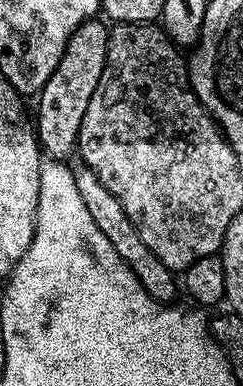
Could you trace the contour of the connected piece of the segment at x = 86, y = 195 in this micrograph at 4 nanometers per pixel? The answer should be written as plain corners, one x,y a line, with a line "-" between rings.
82,164
76,166
73,173
77,193
81,195
81,201
85,204
85,209
89,211
89,216
93,216
93,224
97,224
97,228
101,228
102,234
109,239
109,244
113,244
117,256
121,256
121,260
125,260
125,264
131,269
133,276
137,276
141,288
145,288
145,292
149,292
149,296
153,296
155,302
174,303
171,301
175,298
175,286
177,290
176,275
168,266
161,264
161,260
157,260
157,256
153,256
153,252
149,252
145,240
141,240
141,236
137,236
137,228
133,228
133,220
129,220
129,216
125,216
125,208
121,208
121,200
117,200
117,196
113,196
113,192
109,192
109,188
105,188
105,184
101,184
101,180
97,180
97,176
88,166

